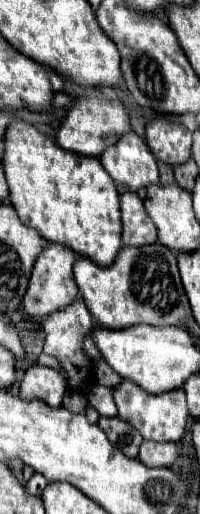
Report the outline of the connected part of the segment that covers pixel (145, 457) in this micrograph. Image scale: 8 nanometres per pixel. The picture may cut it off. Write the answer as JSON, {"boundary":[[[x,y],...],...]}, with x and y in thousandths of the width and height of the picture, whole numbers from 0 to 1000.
{"boundary":[[[720,858],[700,866],[690,893],[730,909],[850,909],[890,889],[890,862],[790,862],[790,858]]]}

